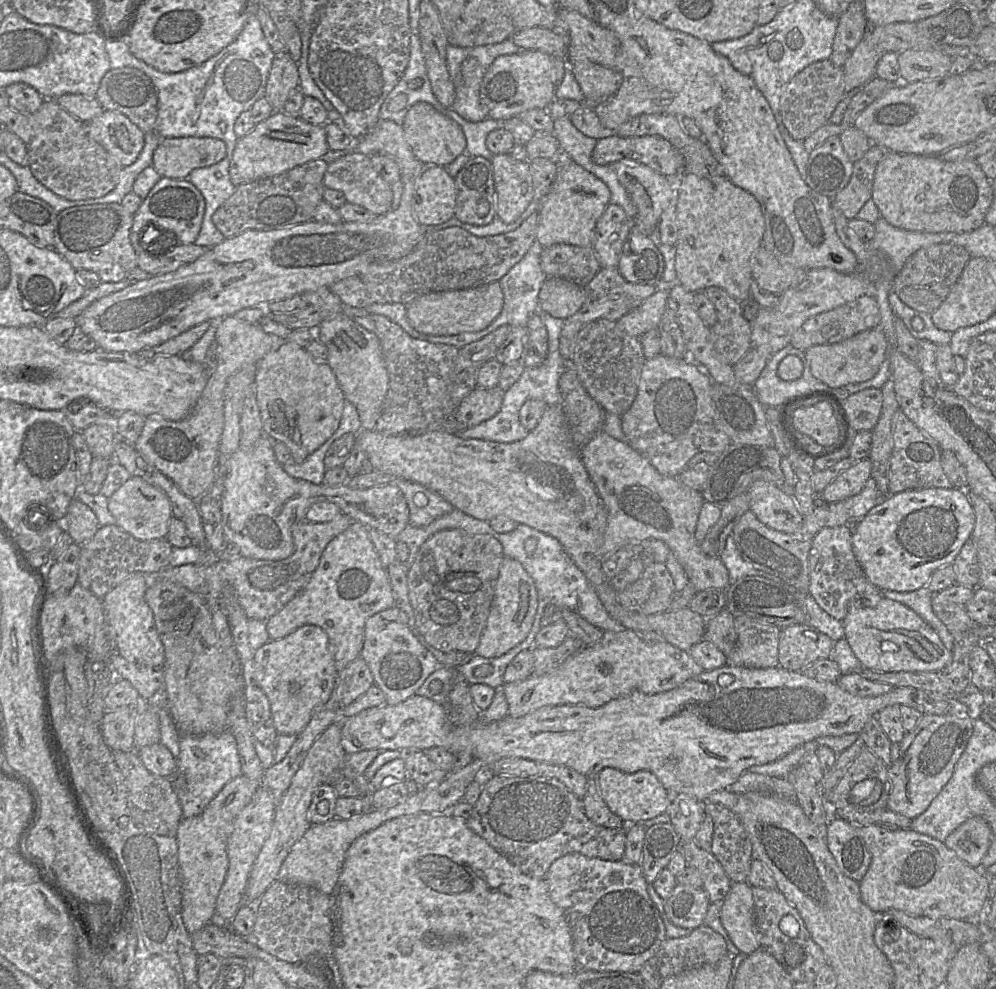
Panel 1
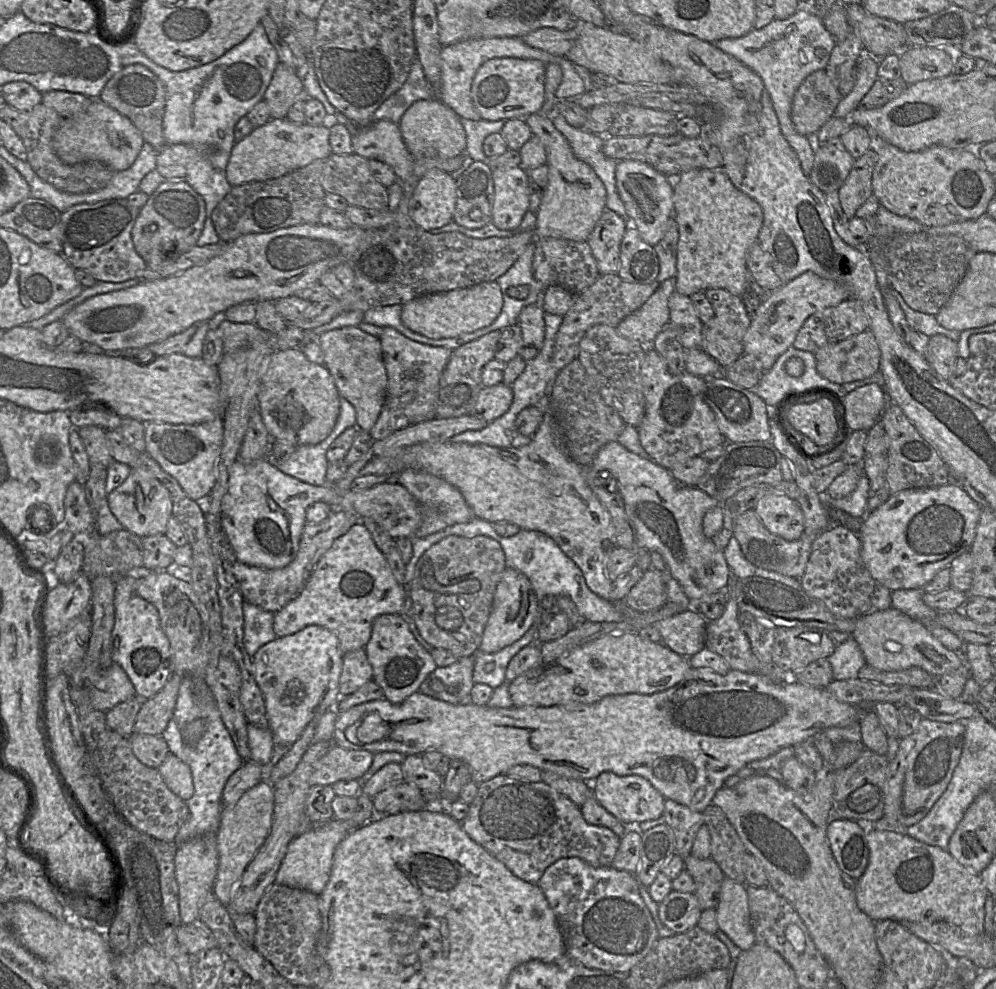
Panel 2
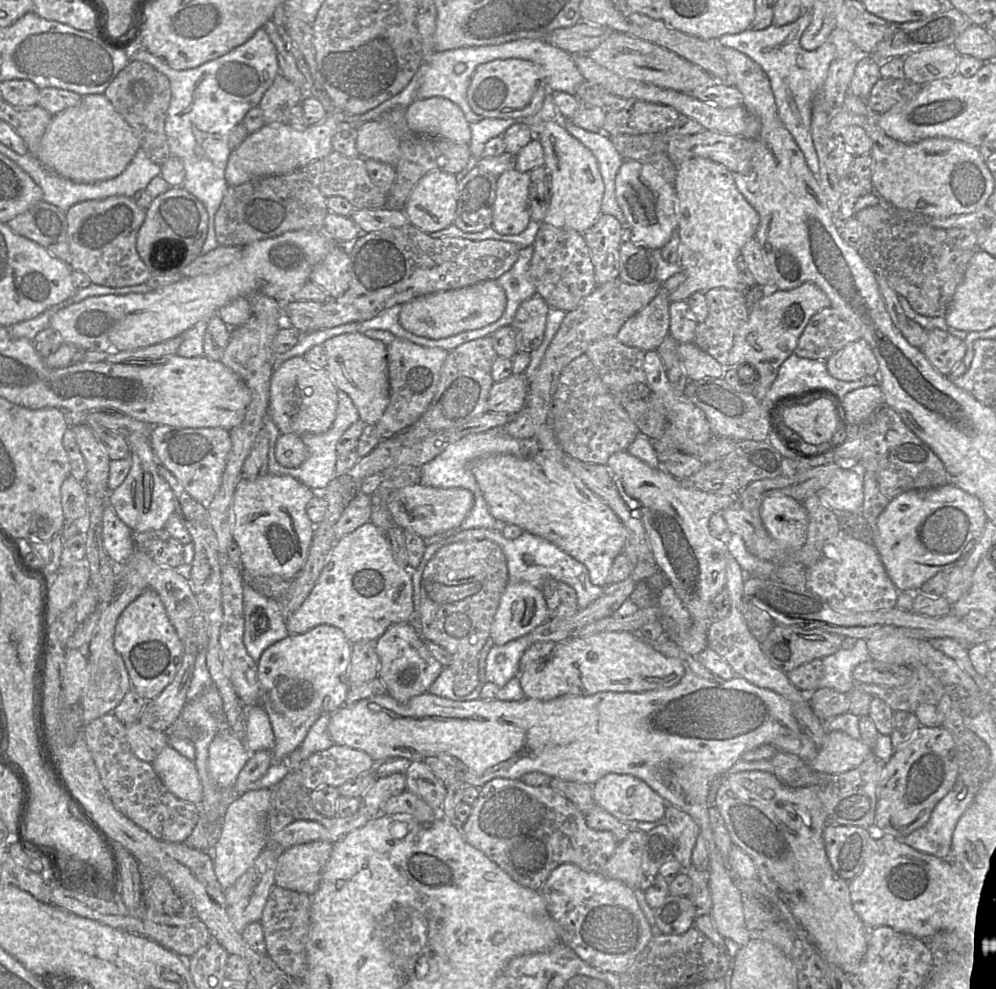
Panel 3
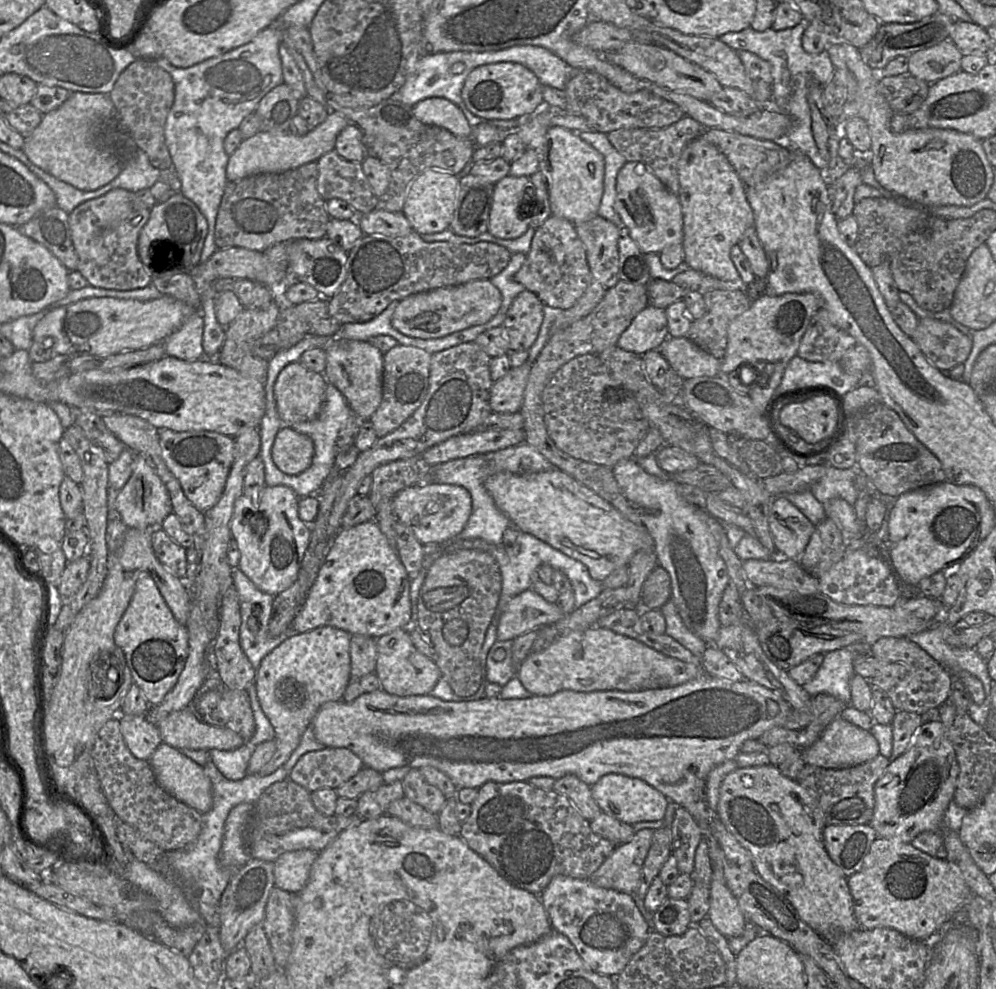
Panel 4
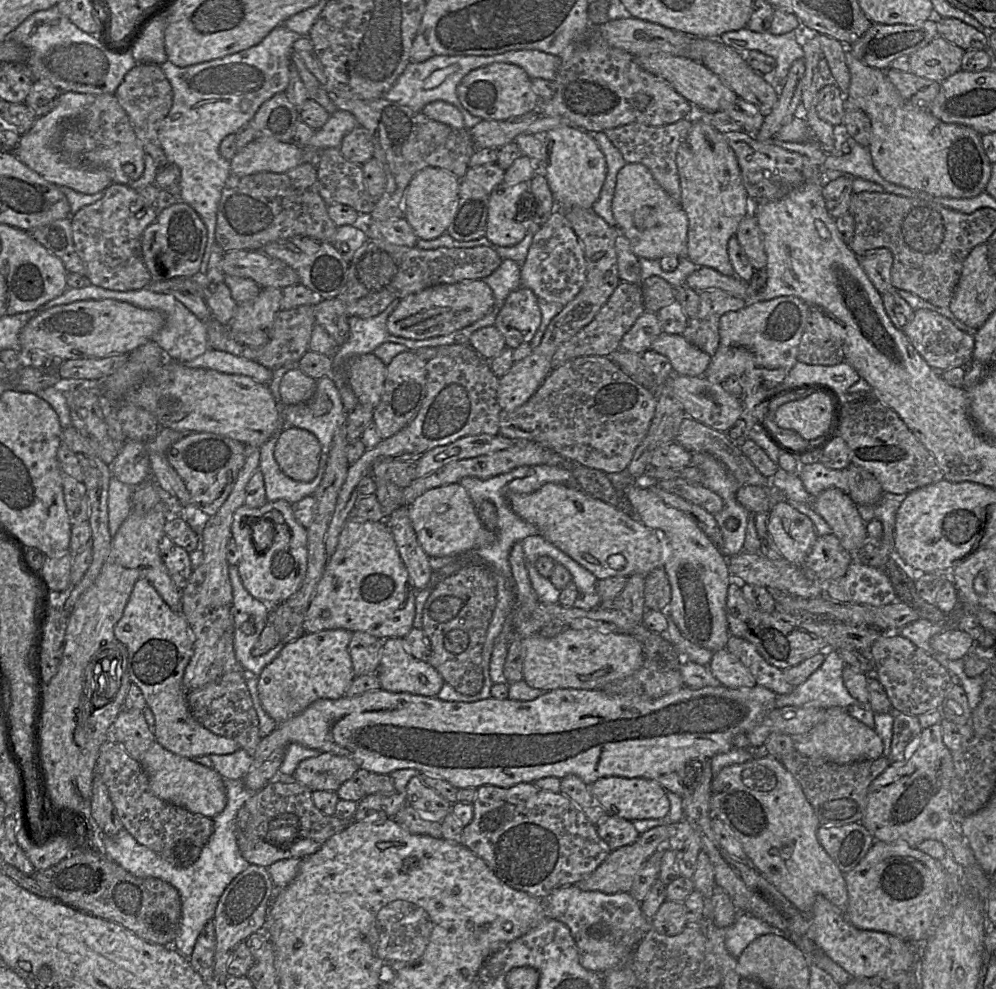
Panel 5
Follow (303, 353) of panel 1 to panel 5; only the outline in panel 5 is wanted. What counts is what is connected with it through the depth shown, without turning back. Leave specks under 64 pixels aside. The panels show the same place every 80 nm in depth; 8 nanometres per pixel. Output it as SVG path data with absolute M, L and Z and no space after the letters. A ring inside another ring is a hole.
M298 365L289 369L281 378L279 394L285 405L308 401L316 392L316 380L306 375Z

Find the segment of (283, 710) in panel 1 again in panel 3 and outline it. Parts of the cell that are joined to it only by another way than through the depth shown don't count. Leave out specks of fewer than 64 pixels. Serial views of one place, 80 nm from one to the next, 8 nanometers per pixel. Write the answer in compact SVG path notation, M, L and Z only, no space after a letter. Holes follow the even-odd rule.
M318 625L305 633L287 636L261 654L256 662L257 682L260 705L268 715L275 737L272 763L286 761L321 715L344 705L352 645L340 629Z

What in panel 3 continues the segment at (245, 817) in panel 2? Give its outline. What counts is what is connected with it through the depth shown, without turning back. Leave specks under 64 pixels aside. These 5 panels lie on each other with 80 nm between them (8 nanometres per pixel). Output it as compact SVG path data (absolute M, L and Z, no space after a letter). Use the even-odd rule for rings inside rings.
M271 789L249 790L227 808L219 838L210 854L217 881L224 891L252 866L267 846L267 816L270 809Z

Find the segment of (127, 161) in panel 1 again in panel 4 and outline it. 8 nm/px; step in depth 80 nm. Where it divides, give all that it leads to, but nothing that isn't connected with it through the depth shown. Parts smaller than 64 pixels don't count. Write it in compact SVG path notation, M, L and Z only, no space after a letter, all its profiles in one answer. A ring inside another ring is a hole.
M74 92L61 106L43 115L31 135L24 138L22 151L34 165L55 178L80 190L93 191L111 182L122 170L118 158L107 149L107 144L114 143L114 140L108 140L103 147L95 146L90 140L92 136L102 136L108 130L116 135L117 112L110 96L102 93Z

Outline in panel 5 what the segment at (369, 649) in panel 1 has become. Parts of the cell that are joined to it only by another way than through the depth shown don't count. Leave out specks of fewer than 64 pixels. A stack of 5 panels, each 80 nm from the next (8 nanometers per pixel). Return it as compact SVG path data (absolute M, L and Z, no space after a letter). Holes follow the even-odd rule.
M398 637L383 640L377 675L381 689L398 693L437 696L445 684L442 675L429 662L417 659L407 652L404 639Z

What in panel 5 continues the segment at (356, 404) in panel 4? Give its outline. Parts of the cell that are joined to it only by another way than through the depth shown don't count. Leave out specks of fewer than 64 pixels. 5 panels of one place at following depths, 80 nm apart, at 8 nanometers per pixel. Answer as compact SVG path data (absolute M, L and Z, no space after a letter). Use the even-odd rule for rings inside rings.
M374 353L352 357L348 381L359 405L371 409L378 406L384 389L386 371L386 365Z

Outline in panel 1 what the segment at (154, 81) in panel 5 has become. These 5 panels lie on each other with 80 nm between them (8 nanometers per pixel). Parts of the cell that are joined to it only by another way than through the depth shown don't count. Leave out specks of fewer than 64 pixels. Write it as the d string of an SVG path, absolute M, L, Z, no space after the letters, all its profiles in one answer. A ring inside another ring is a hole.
M133 67L110 69L100 82L96 99L104 110L124 114L144 133L155 131L158 115L158 94L151 79L142 71Z

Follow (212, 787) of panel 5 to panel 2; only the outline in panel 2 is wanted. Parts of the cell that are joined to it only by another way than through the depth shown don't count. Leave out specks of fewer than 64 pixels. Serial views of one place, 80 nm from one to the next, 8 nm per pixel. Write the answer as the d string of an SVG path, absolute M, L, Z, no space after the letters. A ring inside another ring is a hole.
M169 753L157 769L166 786L181 800L189 800L194 792L189 766Z

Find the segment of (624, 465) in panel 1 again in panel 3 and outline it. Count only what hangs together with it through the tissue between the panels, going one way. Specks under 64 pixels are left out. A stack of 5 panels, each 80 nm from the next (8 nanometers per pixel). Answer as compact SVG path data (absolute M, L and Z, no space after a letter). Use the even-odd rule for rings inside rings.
M626 451L612 454L606 466L611 470L619 494L629 510L633 516L640 518L658 570L666 576L667 583L674 588L692 620L708 620L709 604L725 587L725 553L728 551L726 544L710 533L709 520L713 514L738 504L736 496L717 495L683 486L680 480L663 469L653 469Z

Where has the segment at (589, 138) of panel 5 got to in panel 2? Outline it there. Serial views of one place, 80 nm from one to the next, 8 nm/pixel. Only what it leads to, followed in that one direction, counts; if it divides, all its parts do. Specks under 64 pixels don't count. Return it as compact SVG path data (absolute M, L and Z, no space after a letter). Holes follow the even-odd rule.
M535 113L526 117L525 122L533 136L542 142L547 153L548 185L536 213L536 238L587 242L607 208L607 191L603 182L588 164L575 156L566 138L553 125L550 116Z

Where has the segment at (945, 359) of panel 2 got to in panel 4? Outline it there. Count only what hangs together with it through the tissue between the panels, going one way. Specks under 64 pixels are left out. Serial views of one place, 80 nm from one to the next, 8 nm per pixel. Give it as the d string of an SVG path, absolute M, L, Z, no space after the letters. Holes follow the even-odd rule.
M920 318L911 338L928 361L942 372L964 363L972 349L971 336L932 318Z

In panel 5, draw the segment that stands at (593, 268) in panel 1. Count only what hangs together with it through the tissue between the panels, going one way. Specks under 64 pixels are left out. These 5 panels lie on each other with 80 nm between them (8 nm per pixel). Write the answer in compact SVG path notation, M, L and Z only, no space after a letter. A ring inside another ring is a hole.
M556 208L547 222L535 233L527 258L521 267L522 286L531 289L538 299L565 306L581 290L586 279L586 263L580 239L560 208Z

